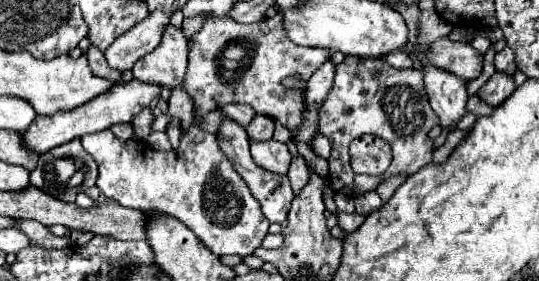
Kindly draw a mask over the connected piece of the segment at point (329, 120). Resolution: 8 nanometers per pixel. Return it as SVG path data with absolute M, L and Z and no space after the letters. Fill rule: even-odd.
M346 57L336 67L334 87L322 103L318 119L318 131L326 135L332 145L332 153L328 157L328 179L332 191L346 197L358 197L368 191L374 191L388 177L410 177L420 167L432 161L434 143L430 141L428 131L434 125L438 125L438 115L428 103L420 69L394 69L386 65L386 61L354 61L354 57ZM368 133L384 139L392 147L394 161L382 177L356 175L350 169L350 141Z

